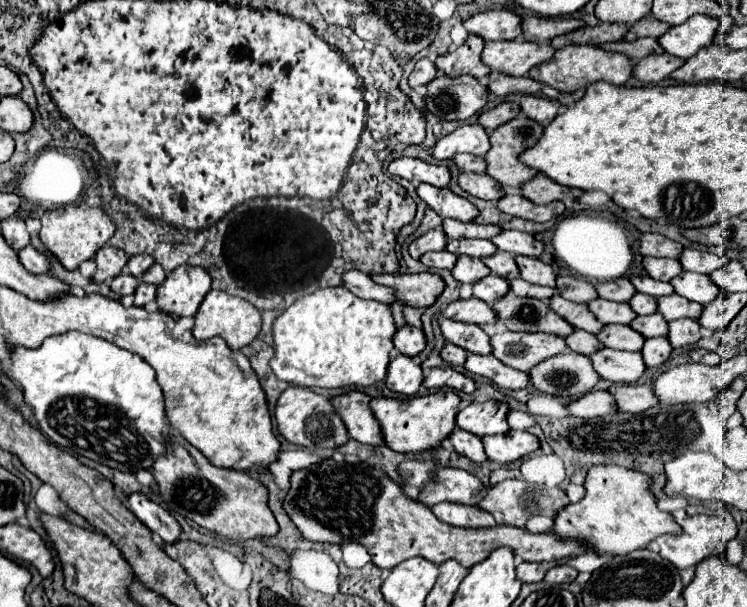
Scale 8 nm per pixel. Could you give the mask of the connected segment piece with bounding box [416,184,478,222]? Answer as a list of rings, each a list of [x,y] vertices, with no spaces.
[[[420,184],[416,188],[416,194],[442,218],[472,222],[478,216],[476,206],[470,204],[466,198],[456,196],[450,188],[436,188],[430,184]]]

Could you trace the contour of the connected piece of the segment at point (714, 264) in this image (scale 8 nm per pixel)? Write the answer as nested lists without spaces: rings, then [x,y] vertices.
[[[684,250],[680,254],[680,264],[684,270],[688,272],[698,272],[698,274],[710,274],[716,268],[722,268],[724,264],[728,264],[726,256],[714,256],[708,252],[700,252],[700,250]]]

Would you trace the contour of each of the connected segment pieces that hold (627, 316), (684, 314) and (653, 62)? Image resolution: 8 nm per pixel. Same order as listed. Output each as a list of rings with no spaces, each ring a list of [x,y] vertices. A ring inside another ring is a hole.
[[[596,298],[588,304],[588,308],[602,324],[630,324],[636,318],[636,314],[632,312],[632,308],[626,302],[618,304],[618,302]]]
[[[672,294],[672,296],[664,296],[664,298],[658,300],[658,312],[664,316],[666,322],[672,322],[672,320],[678,320],[678,318],[696,320],[702,312],[702,306],[694,304],[686,298],[680,298],[678,294]]]
[[[660,54],[660,56],[646,56],[634,64],[632,76],[638,78],[640,82],[660,82],[668,78],[680,64],[684,64],[682,58],[670,56],[670,54]]]

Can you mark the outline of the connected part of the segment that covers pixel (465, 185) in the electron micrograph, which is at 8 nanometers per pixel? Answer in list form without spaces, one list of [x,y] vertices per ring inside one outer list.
[[[460,174],[458,176],[458,186],[464,192],[468,192],[470,196],[476,196],[476,198],[482,198],[482,200],[496,202],[504,196],[502,186],[486,174]]]

